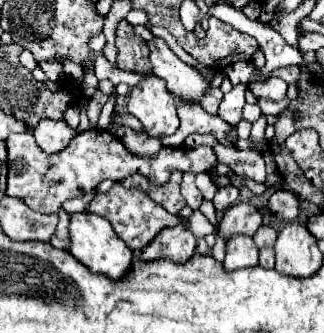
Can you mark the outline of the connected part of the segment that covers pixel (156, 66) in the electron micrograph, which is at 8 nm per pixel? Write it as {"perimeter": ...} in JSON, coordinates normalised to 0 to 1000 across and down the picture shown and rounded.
{"perimeter":[[[472,114],[454,126],[466,216],[515,246],[515,270],[552,300],[583,294],[614,306],[639,276],[645,246],[583,192],[559,186],[509,132],[503,114]]]}

